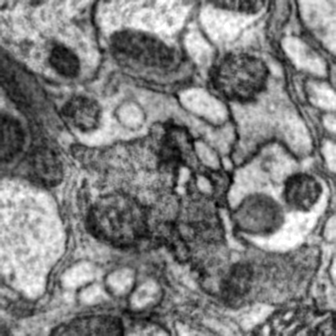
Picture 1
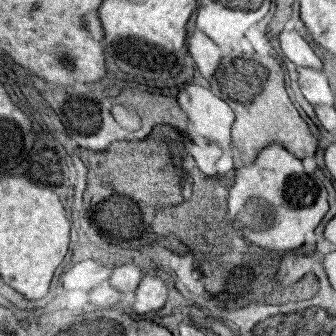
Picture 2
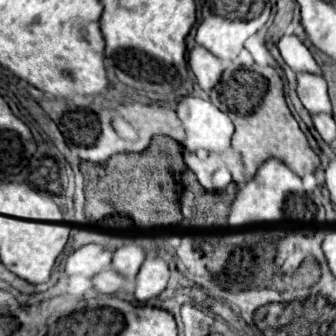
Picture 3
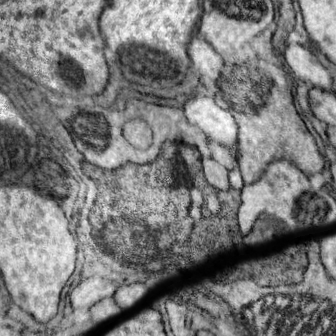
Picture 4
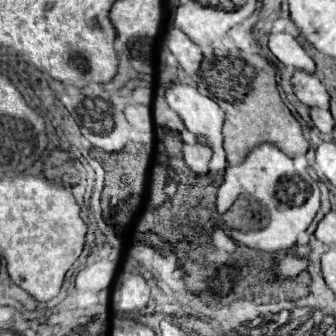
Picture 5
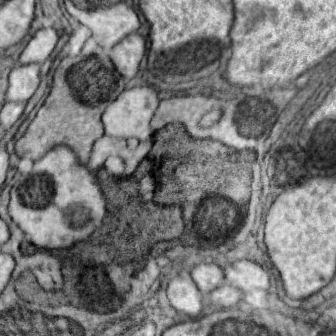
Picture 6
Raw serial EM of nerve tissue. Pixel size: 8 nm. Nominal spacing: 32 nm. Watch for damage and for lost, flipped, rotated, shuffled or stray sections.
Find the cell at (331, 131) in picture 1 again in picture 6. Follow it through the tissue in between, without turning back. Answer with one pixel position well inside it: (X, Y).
(10, 113)

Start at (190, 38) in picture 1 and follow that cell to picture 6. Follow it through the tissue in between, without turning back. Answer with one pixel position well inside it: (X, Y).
(125, 56)

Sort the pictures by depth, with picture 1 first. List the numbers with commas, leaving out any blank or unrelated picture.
1, 4, 5, 2, 3, 6

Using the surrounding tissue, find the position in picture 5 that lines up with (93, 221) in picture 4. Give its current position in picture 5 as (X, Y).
(103, 204)

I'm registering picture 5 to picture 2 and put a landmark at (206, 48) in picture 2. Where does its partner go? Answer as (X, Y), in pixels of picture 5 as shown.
(187, 47)

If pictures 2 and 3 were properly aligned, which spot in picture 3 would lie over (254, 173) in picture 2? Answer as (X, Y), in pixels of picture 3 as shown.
(253, 188)

